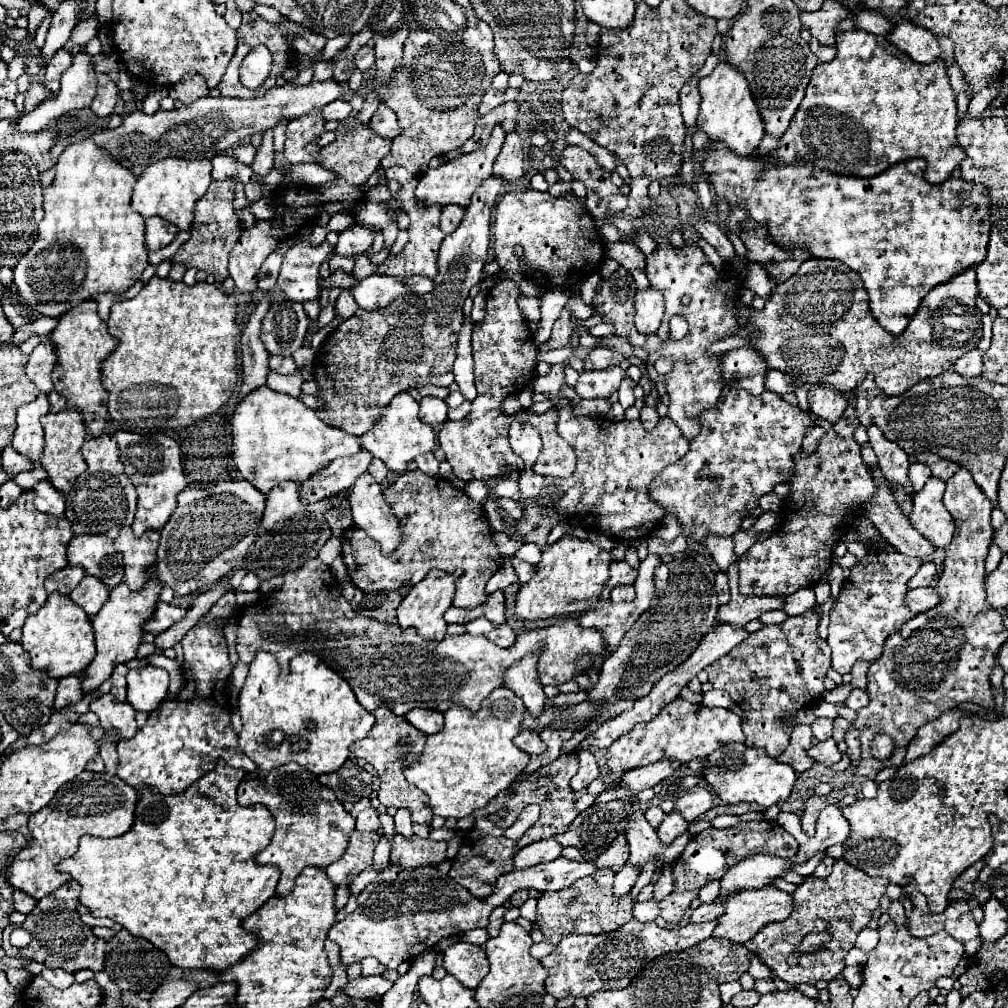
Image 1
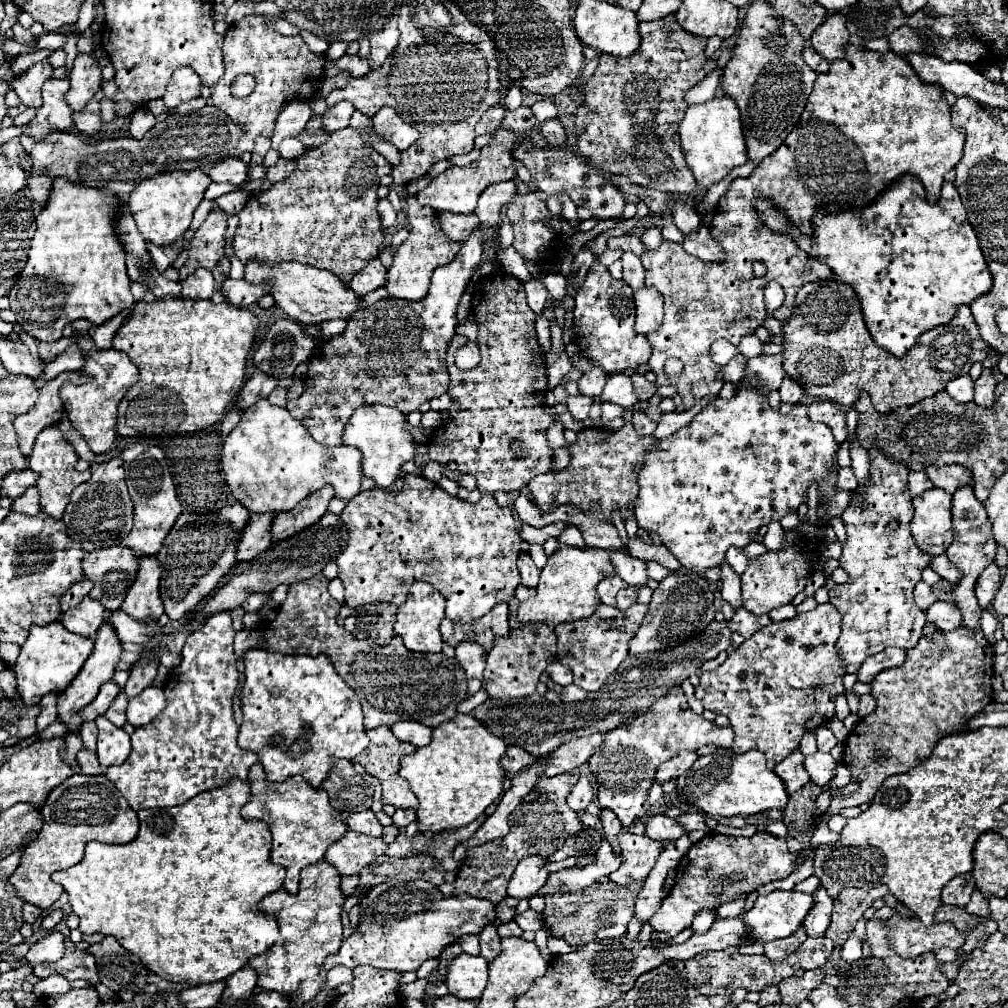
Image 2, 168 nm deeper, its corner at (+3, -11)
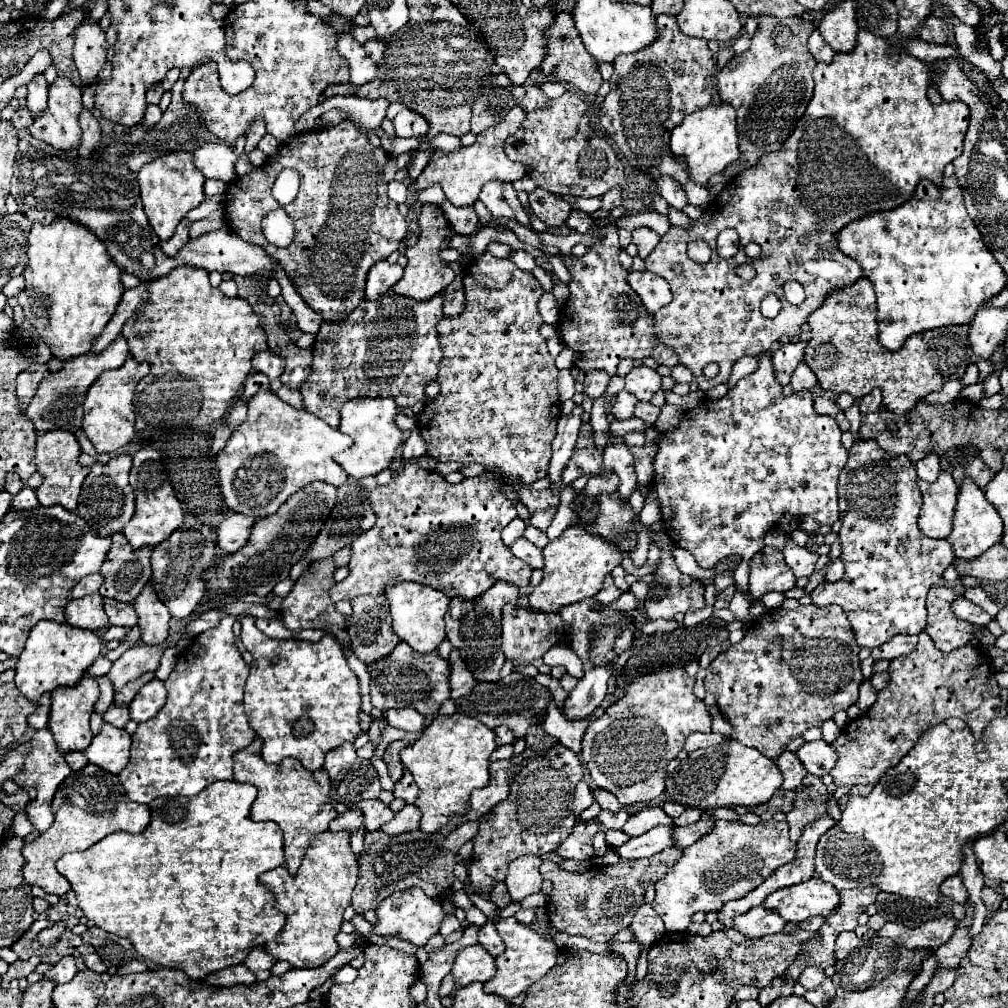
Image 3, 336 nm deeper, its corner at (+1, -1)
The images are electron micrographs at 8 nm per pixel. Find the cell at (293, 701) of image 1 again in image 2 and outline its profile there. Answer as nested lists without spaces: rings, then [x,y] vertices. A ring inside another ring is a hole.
[[[261,648],[245,650],[245,688],[243,688],[243,724],[239,728],[239,746],[243,750],[255,750],[259,762],[267,774],[267,780],[279,782],[287,776],[301,774],[313,788],[319,788],[327,778],[331,766],[341,760],[353,760],[367,748],[367,734],[363,726],[361,702],[351,686],[335,672],[331,660],[325,654],[319,656],[287,656]]]

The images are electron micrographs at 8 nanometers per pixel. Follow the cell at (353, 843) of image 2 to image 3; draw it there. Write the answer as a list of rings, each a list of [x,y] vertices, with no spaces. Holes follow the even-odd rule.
[[[347,810],[345,814],[339,814],[339,816],[329,824],[329,830],[333,830],[333,832],[345,830],[345,832],[349,832],[349,834],[355,834],[355,832],[361,830],[361,828],[365,828],[365,826],[363,826],[363,816],[361,816],[359,810]]]

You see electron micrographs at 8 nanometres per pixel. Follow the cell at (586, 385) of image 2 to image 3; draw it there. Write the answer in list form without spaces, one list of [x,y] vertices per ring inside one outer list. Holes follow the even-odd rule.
[[[587,372],[585,382],[583,382],[583,392],[591,398],[599,398],[609,384],[611,376],[607,372]]]

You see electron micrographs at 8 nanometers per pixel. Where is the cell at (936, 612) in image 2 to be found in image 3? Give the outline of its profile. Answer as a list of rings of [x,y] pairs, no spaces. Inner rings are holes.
[[[957,596],[957,600],[953,600],[951,604],[951,612],[959,618],[965,620],[969,624],[977,624],[977,626],[987,626],[993,618],[981,610],[979,606],[975,606],[971,600],[967,600],[965,596]]]

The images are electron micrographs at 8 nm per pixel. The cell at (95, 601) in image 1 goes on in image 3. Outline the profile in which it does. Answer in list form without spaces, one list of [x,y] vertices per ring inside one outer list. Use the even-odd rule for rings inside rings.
[[[97,592],[89,594],[85,598],[79,598],[79,600],[71,600],[65,608],[67,624],[99,632],[101,628],[105,628],[109,624],[101,604],[103,604],[103,596]]]

